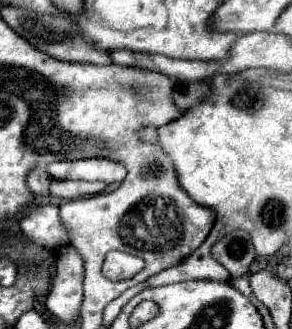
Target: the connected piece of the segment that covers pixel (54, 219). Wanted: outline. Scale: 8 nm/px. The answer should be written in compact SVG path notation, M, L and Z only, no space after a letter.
M34 206L22 220L20 228L28 236L30 242L34 242L40 248L56 250L58 246L64 246L68 242L66 228L60 222L58 206Z

